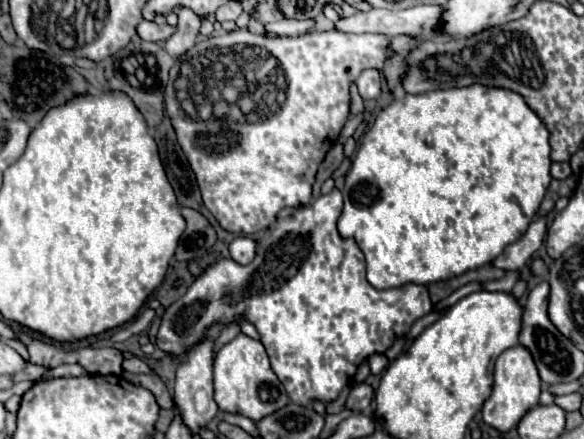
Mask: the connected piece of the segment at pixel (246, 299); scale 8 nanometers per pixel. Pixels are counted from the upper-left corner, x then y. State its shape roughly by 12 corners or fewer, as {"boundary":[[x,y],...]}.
{"boundary":[[337,188],[219,260],[161,320],[171,354],[247,318],[291,402],[333,402],[431,312],[377,290]]}

